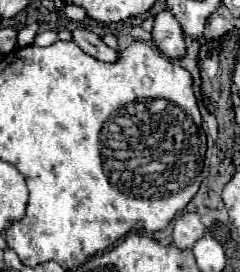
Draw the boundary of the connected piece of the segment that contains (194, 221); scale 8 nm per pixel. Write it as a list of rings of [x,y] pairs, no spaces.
[[[182,213],[176,223],[174,223],[174,245],[180,249],[190,249],[200,237],[204,235],[202,231],[202,221],[198,213]]]

